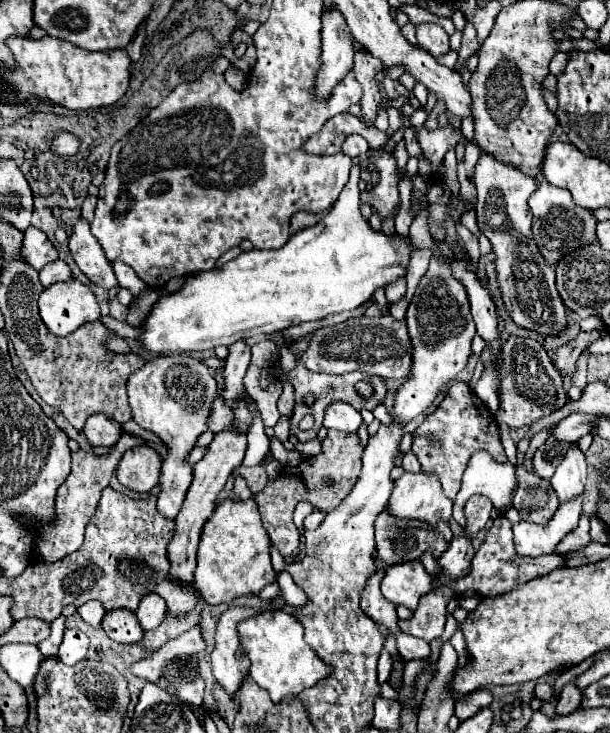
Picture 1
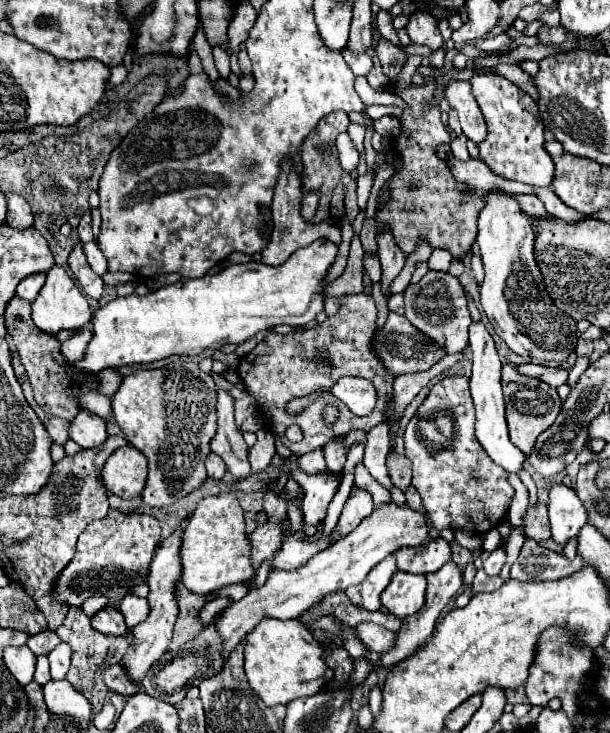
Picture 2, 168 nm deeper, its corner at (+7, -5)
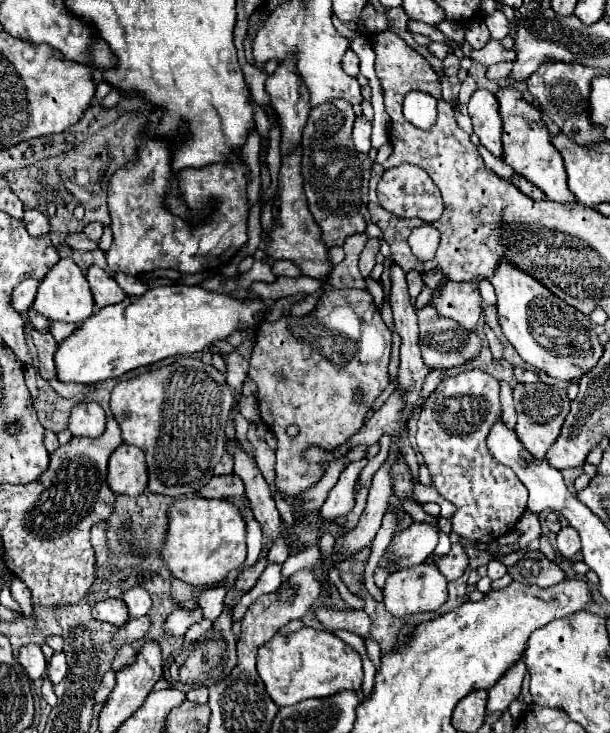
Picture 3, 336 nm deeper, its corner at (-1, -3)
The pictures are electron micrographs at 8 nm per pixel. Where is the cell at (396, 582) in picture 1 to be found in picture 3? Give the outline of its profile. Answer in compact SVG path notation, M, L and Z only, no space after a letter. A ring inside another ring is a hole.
M426 560L426 562L418 564L418 566L402 568L402 570L394 572L394 574L390 574L386 578L386 584L382 588L384 606L396 618L406 618L406 616L418 614L418 612L434 612L448 598L448 588L446 586L448 586L448 582L440 574L440 570L436 568L436 564L432 560Z

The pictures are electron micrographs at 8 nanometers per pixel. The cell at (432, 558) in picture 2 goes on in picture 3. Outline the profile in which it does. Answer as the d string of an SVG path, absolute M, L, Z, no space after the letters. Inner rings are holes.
M454 544L448 556L442 556L442 558L434 556L434 562L438 564L440 572L446 576L448 582L458 580L468 568L468 556L466 556L462 544Z

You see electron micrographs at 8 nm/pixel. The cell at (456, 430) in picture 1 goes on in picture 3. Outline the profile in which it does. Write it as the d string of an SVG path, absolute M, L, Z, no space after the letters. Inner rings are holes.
M470 370L442 380L436 392L426 400L418 418L416 444L432 474L434 488L442 498L450 500L458 508L452 518L452 530L474 542L494 542L512 532L526 510L526 486L518 480L518 476L514 476L514 472L510 472L510 468L498 464L486 448L486 436L498 416L502 416L500 382L482 370Z

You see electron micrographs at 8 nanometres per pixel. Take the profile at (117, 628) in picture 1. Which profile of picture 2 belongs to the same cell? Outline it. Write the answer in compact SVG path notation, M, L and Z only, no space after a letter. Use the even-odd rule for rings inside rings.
M106 606L98 614L94 614L92 628L102 634L110 634L110 636L126 636L128 634L128 626L126 626L120 610L114 606Z

